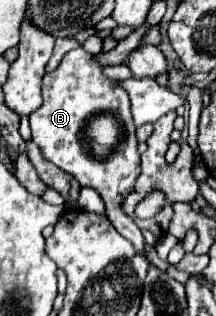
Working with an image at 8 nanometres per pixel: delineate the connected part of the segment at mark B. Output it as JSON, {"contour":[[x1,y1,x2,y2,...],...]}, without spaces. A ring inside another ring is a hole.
{"contour":[[84,48,70,50,60,66,46,74,42,80,42,106,30,114,30,128,32,128,32,142,42,150,42,156,62,168,64,172,72,174,80,186,92,186,98,190,98,194,104,198,106,204,106,218,110,218,112,226,132,242,134,250,142,254,148,264,152,266,150,258,144,250,144,236,140,228,134,224,134,220,126,214,122,214,122,198,134,190,134,182,140,174,140,156,136,152,136,136,134,136,134,124,130,118,130,100,128,94,118,86,116,80,108,80,100,74,100,64,94,62,94,56,88,54],[98,114,110,114,114,116,124,130,122,140,116,144,114,150,110,150,104,158,94,156,92,152,84,150,84,128,86,124,98,116]]}

